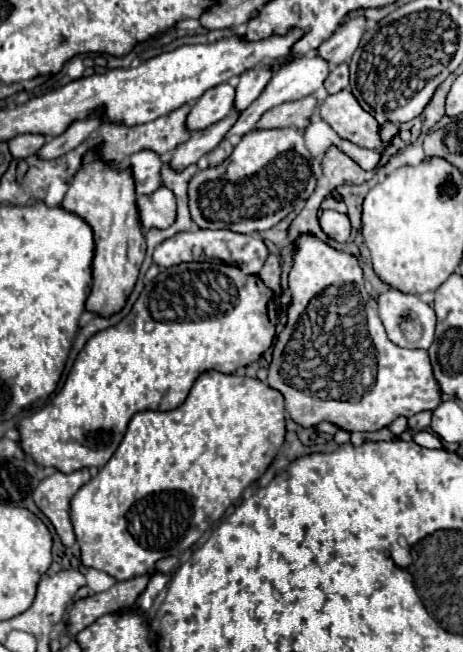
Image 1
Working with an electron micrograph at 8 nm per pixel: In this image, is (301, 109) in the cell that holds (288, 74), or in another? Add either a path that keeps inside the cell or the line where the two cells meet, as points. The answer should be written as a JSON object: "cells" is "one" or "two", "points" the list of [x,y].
{"cells":"two","points":[[255,129],[262,114],[270,110],[270,108],[279,106],[284,102],[295,102],[296,100],[306,98],[306,96],[314,95]]}

